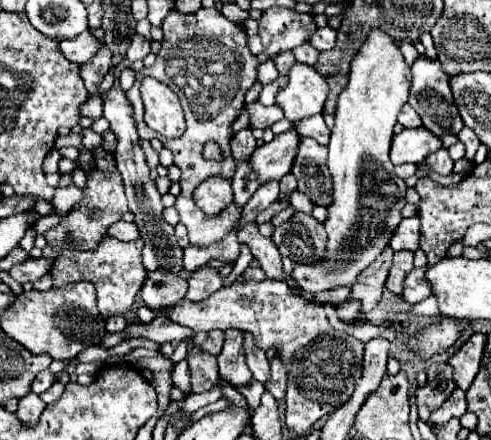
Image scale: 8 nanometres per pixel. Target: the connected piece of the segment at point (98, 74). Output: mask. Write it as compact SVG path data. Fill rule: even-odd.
M100 44L98 52L94 54L94 60L88 60L86 64L80 64L82 80L84 80L90 94L98 92L98 84L104 80L108 68L110 68L110 58L112 58L112 52L104 44Z

